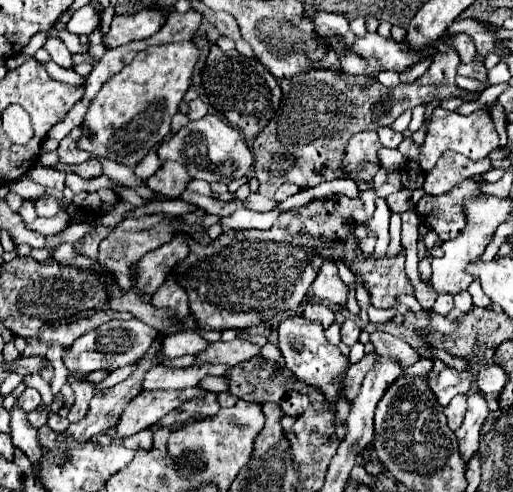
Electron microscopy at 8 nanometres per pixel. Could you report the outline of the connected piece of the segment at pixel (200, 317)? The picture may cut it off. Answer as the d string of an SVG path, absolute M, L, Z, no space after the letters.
M345 196L335 198L323 198L313 200L309 206L299 210L281 212L275 224L269 230L225 230L217 240L213 240L209 246L203 246L195 240L189 240L191 250L189 256L179 262L173 272L177 274L181 286L189 294L189 306L191 314L207 330L243 330L259 324L267 324L275 314L297 310L301 300L305 298L307 290L317 278L317 270L321 270L321 262L329 262L329 258L339 260L345 258L345 266L363 280L365 288L371 292L371 302L375 308L393 308L399 302L401 294L415 294L415 288L411 280L405 274L405 250L401 250L393 258L375 258L363 256L363 250L357 244L357 238L353 236L353 228L357 222L353 220L353 210L363 208L361 200L351 200Z

